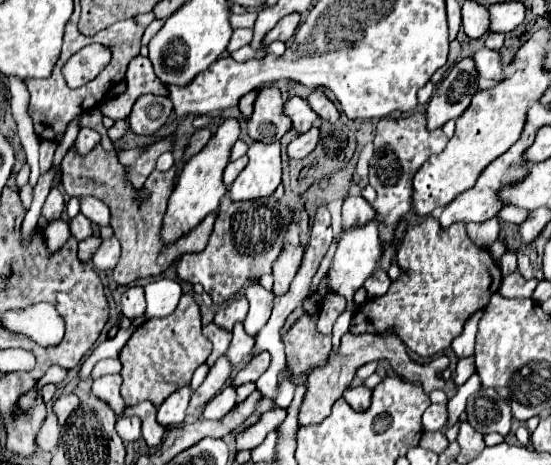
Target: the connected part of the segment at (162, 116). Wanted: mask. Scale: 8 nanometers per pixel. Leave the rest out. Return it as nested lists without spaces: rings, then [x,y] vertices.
[[[140,95],[128,117],[130,129],[136,135],[154,135],[166,125],[172,113],[172,101],[164,95]]]

